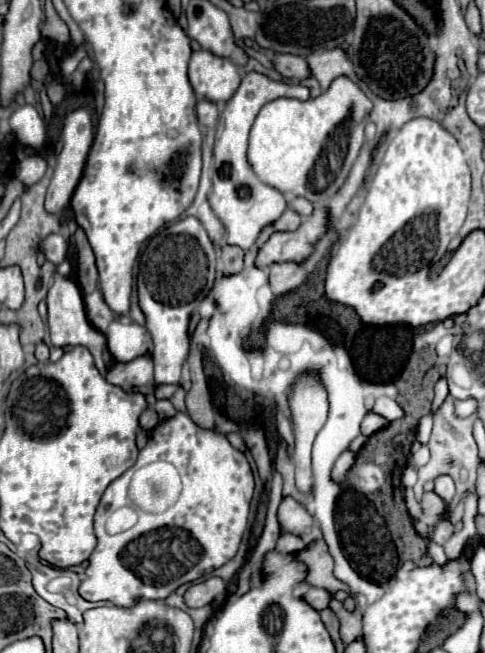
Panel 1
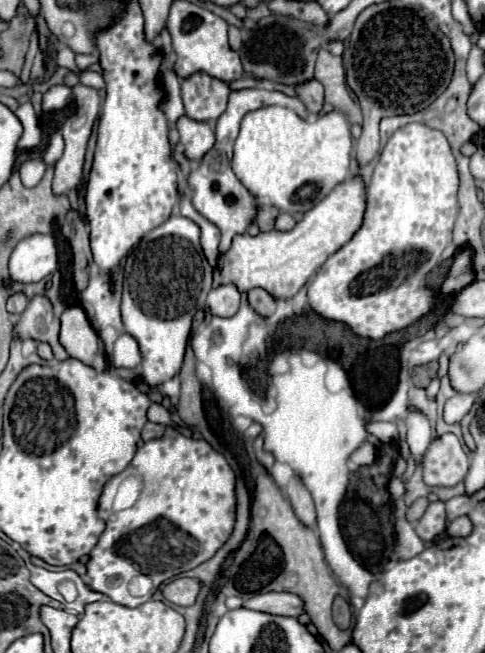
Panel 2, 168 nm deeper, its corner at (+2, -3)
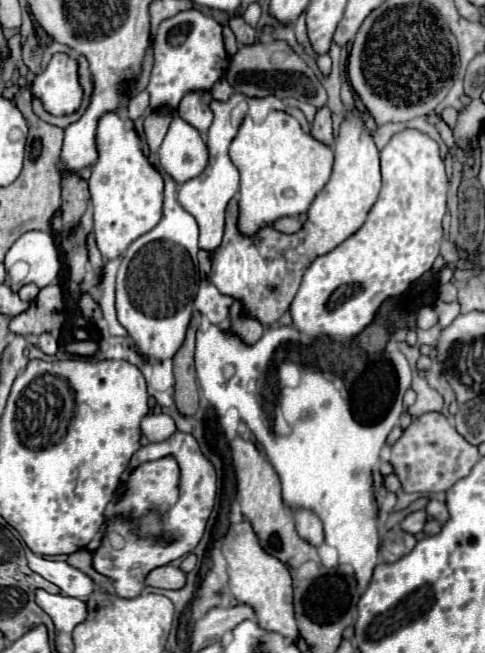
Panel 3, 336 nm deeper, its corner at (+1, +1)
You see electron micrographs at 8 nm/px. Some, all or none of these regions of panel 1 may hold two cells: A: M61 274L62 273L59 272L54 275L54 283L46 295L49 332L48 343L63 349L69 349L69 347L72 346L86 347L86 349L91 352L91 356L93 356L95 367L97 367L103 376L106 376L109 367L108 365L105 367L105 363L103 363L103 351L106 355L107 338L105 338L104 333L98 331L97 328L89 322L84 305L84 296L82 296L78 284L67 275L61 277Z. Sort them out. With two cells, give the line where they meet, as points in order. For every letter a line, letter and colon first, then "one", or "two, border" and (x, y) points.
A: one

